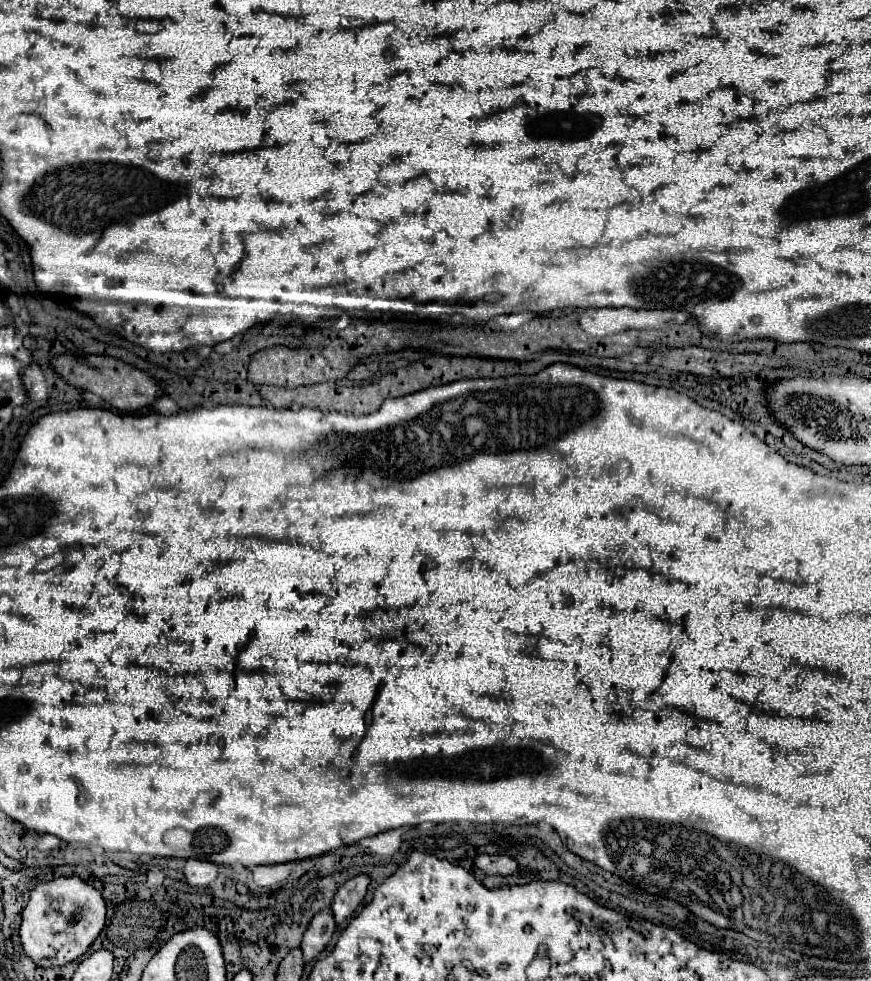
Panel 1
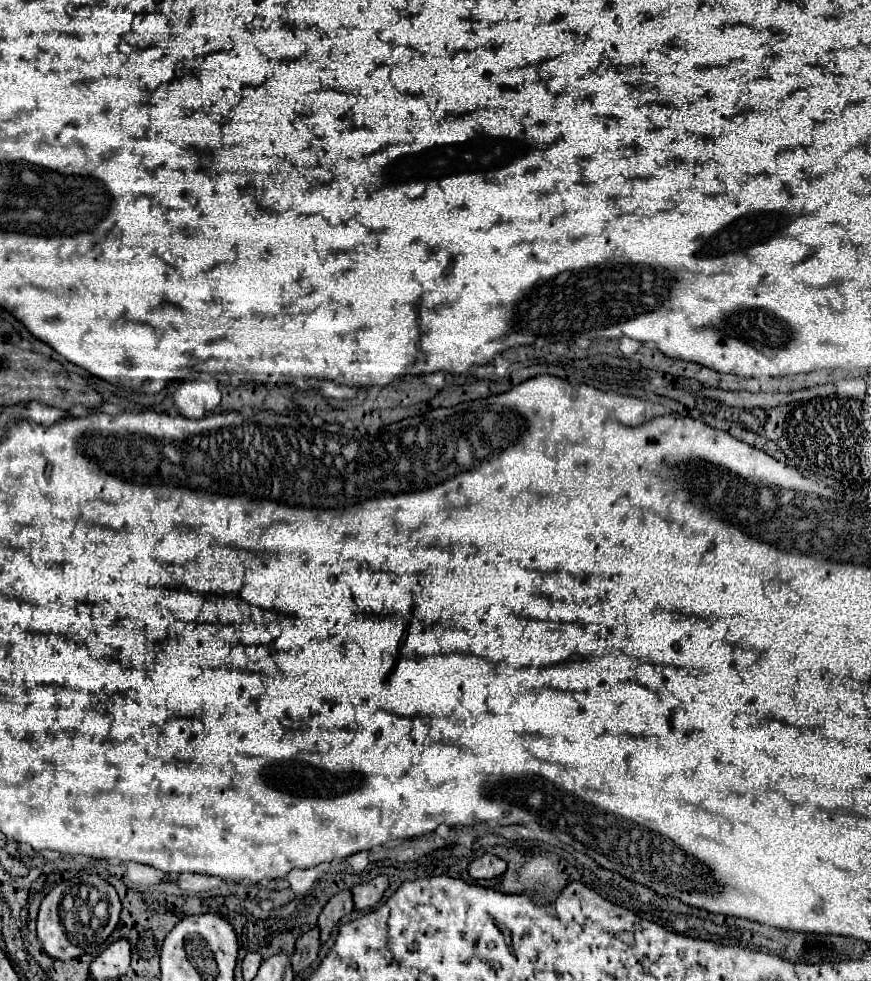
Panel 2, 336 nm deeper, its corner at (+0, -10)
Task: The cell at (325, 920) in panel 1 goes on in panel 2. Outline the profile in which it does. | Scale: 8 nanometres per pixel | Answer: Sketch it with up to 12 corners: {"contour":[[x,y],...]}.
{"contour":[[351,892],[335,894],[319,916],[321,942],[353,910]]}

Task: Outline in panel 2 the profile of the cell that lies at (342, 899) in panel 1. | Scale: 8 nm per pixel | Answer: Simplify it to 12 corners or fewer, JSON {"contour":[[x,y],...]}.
{"contour":[[387,876],[353,886],[355,910],[375,906],[387,890]]}

